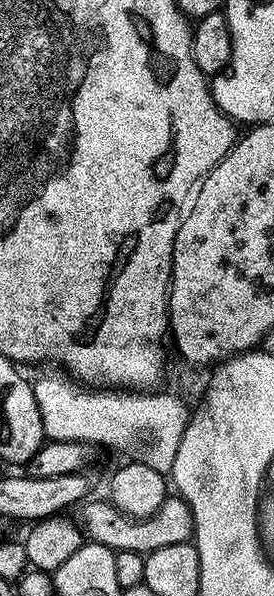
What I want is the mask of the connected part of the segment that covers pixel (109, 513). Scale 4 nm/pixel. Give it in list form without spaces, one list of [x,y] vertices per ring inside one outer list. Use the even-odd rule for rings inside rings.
[[[180,495],[166,496],[165,502],[150,517],[138,518],[129,517],[123,511],[119,511],[108,499],[93,500],[86,500],[79,509],[81,512],[79,528],[92,544],[102,545],[117,553],[135,551],[142,555],[148,555],[159,547],[171,547],[175,543],[183,543],[192,538],[193,516],[189,510],[189,504]]]

